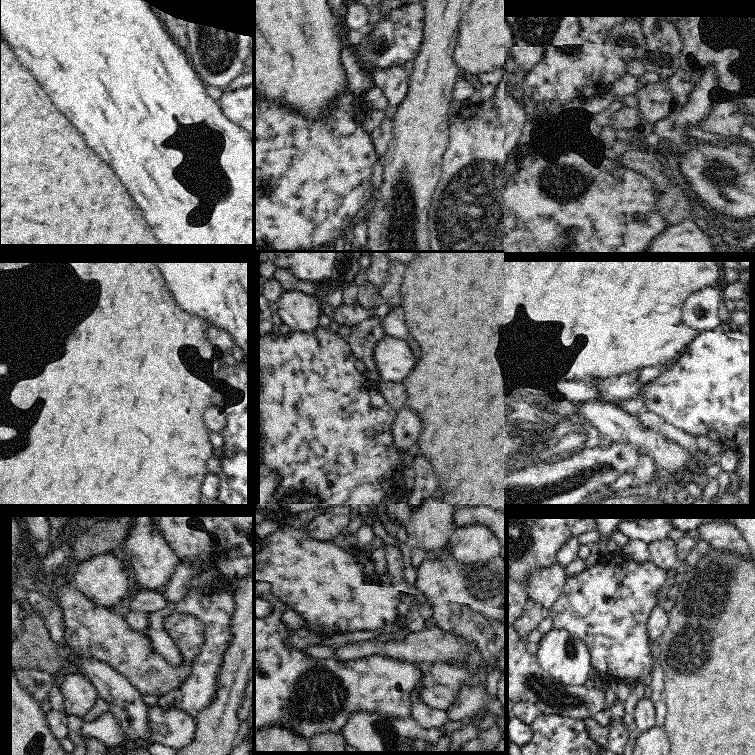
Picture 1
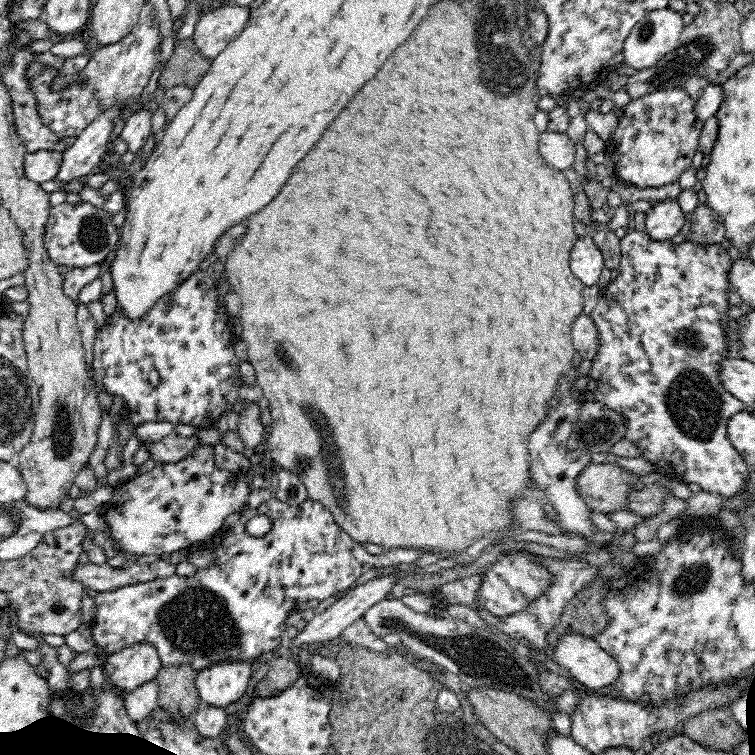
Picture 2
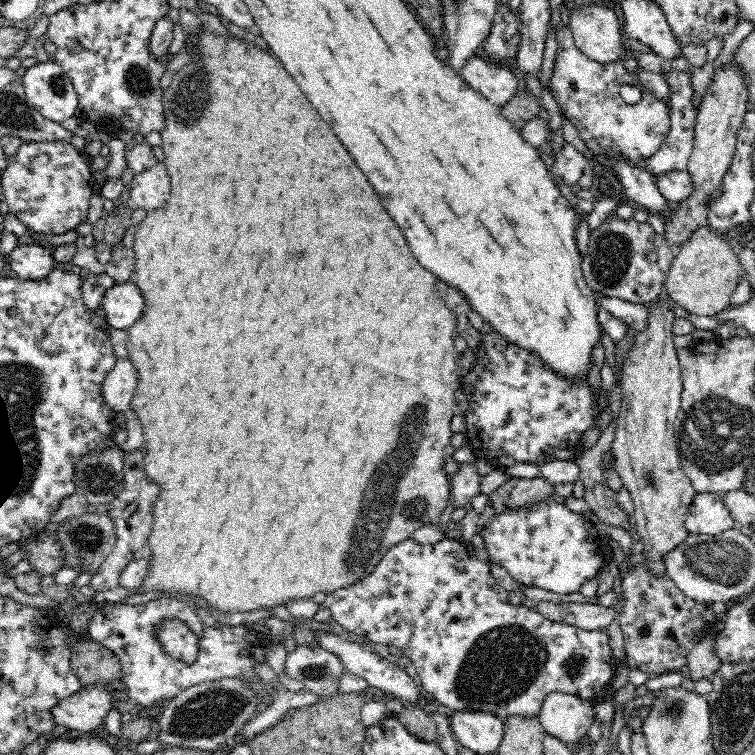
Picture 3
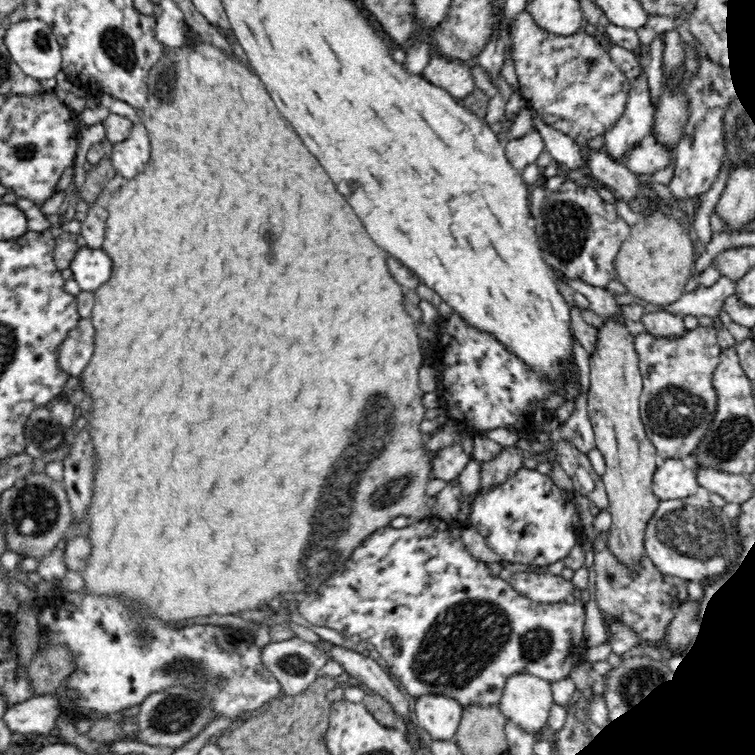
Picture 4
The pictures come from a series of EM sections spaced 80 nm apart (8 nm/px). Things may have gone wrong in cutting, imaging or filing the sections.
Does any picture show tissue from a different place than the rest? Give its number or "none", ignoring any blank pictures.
none

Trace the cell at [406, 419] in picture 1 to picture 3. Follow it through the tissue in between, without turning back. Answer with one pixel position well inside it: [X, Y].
[119, 386]

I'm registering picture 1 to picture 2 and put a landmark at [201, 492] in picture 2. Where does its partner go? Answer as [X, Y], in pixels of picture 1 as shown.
[289, 573]

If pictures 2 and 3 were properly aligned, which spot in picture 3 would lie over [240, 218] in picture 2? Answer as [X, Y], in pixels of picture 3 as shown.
[451, 275]

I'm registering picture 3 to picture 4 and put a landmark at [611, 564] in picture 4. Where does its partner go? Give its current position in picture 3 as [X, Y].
[642, 593]

